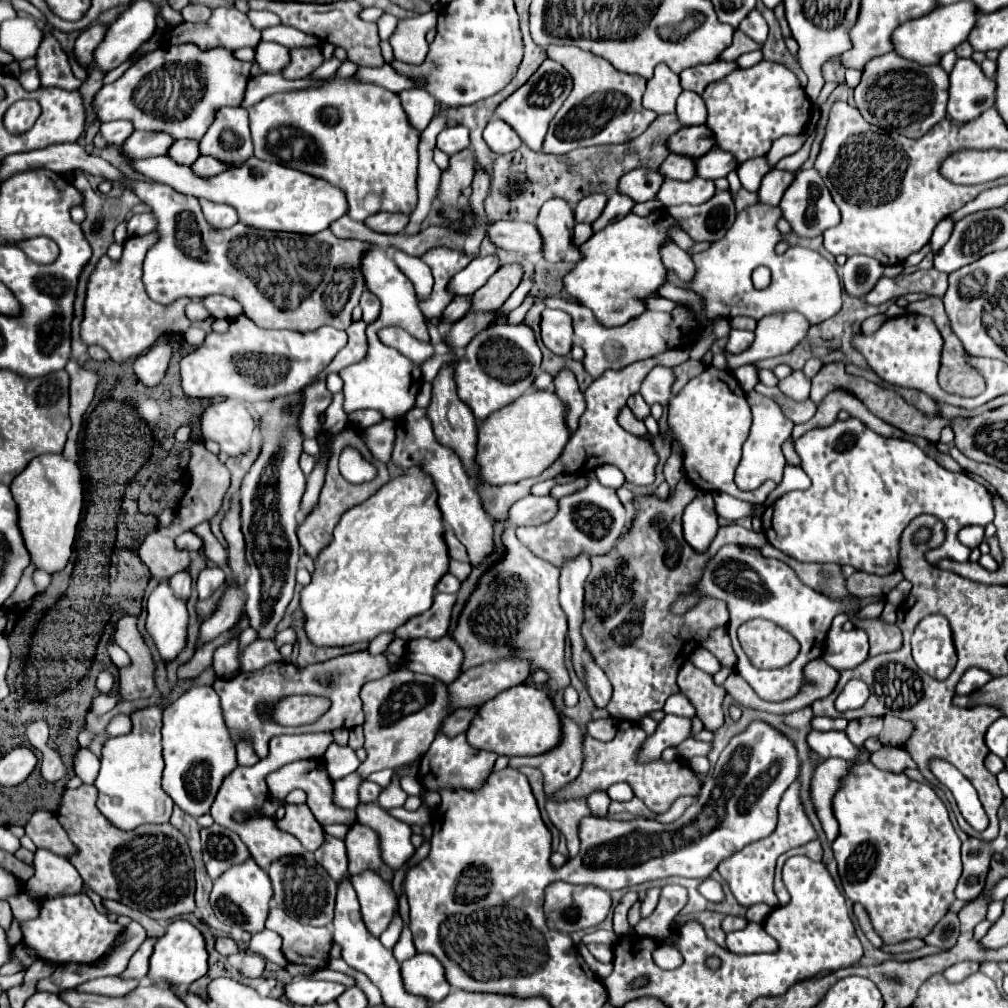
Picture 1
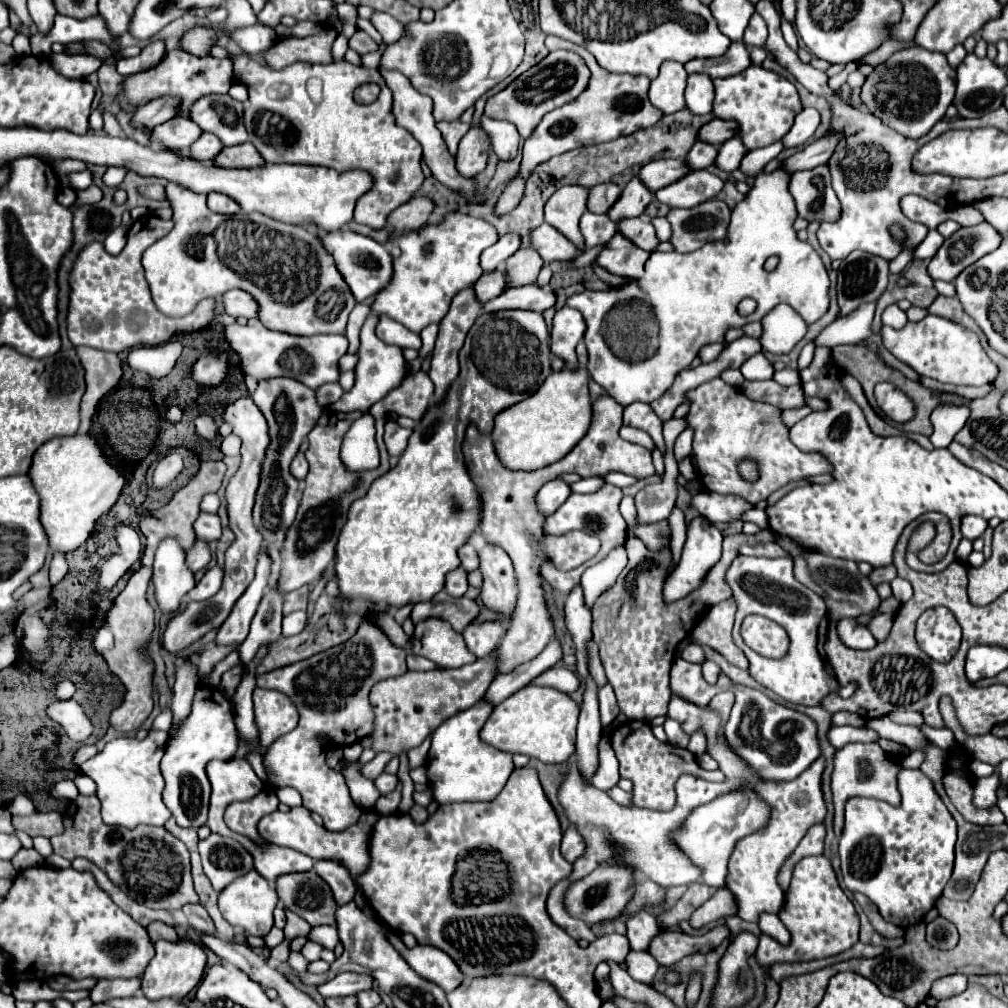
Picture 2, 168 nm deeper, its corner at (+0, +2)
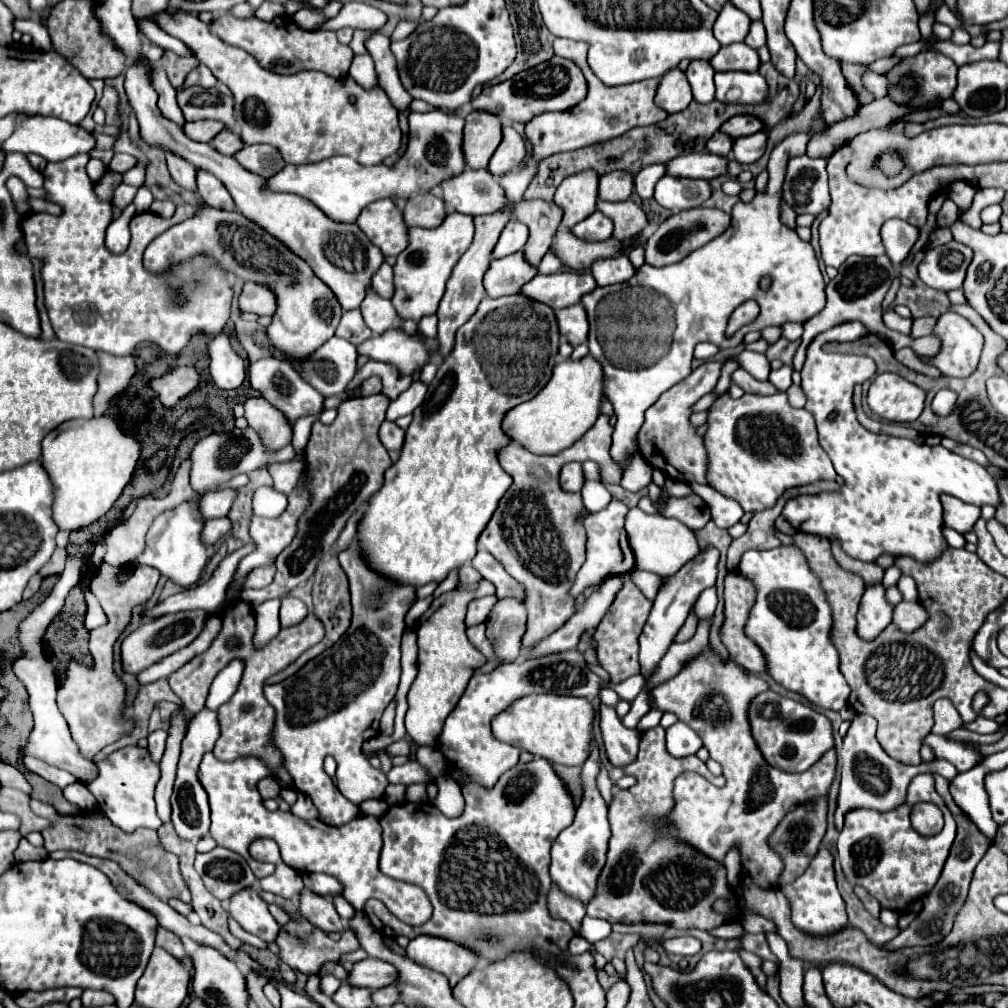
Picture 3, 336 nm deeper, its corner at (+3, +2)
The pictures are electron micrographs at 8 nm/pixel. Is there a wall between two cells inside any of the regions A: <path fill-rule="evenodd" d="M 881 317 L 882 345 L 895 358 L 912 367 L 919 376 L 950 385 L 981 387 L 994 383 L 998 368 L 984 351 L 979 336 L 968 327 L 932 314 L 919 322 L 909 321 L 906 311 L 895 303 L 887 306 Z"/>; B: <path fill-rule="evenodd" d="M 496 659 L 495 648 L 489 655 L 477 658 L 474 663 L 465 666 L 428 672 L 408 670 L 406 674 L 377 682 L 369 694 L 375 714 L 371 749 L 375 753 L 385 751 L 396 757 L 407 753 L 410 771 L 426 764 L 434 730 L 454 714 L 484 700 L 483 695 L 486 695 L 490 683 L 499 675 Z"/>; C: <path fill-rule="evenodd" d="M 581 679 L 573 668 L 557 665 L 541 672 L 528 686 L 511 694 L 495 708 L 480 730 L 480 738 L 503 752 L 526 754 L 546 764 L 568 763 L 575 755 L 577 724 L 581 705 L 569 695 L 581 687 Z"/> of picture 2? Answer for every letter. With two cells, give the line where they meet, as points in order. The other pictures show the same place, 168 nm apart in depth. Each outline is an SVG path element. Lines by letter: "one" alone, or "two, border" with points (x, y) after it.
A: two, border (909, 321), (899, 329), (887, 325), (883, 326)
B: two, border (430, 737), (428, 736), (419, 745), (415, 745), (406, 752)
C: two, border (529, 685), (548, 686), (569, 694)

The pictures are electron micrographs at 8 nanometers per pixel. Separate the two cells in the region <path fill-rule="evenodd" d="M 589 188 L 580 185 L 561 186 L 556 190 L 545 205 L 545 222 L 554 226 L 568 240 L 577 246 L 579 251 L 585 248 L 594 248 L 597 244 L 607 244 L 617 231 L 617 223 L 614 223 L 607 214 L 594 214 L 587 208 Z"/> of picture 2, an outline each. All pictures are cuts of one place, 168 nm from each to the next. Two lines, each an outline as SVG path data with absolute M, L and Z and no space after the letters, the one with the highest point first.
M561 186L545 205L545 222L559 230L581 252L585 250L585 244L579 222L580 217L588 211L588 196L589 188L584 186Z
M589 211L580 217L579 227L586 249L607 244L617 231L617 223L610 216Z

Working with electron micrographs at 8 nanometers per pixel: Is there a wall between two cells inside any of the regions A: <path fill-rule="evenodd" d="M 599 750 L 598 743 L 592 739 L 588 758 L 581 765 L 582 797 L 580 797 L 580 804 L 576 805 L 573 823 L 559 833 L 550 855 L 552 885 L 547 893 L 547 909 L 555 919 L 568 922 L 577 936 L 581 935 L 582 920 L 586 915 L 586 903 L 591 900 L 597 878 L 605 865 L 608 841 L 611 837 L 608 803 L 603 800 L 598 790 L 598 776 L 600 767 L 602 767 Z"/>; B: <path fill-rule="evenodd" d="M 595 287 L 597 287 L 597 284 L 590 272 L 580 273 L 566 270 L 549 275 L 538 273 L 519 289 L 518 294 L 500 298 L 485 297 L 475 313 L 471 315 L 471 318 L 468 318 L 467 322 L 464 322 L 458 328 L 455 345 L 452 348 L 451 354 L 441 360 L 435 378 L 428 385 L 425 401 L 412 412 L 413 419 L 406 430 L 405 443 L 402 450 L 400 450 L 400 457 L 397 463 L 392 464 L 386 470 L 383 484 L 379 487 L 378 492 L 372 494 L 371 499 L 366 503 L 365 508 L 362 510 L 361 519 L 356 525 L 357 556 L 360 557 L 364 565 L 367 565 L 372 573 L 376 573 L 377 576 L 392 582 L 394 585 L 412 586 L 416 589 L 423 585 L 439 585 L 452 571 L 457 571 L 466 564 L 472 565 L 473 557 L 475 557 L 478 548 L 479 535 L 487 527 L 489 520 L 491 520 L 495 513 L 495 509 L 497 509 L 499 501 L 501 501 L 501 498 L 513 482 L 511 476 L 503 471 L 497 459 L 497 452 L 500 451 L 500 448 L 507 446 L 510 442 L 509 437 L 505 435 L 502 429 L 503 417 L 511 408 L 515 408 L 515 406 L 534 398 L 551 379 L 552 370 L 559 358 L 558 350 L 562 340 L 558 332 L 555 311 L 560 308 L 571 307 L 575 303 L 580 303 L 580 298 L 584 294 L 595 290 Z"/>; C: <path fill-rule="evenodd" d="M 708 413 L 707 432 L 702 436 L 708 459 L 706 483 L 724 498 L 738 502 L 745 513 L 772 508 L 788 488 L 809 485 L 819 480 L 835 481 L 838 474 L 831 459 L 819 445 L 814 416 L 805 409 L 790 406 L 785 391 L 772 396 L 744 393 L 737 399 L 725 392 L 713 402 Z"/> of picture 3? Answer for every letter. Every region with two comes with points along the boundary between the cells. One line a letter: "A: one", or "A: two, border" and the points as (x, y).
A: two, border (552, 883), (556, 883), (568, 895), (577, 897), (585, 905)
B: two, border (518, 293), (540, 301), (554, 311)
C: one

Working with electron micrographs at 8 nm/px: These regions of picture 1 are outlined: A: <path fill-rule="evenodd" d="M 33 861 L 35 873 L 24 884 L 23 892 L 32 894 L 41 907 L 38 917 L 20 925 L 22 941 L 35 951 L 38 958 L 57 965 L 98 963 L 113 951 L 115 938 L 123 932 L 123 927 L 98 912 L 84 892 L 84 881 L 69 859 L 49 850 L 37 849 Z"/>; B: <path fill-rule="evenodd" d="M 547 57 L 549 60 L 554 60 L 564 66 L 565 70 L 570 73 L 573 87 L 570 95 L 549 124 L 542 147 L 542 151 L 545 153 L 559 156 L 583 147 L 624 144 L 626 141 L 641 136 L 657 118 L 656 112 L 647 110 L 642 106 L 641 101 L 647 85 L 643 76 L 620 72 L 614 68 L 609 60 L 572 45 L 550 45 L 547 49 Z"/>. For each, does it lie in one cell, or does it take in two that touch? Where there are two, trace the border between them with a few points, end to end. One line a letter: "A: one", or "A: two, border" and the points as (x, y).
A: two, border (83, 892), (79, 891), (69, 895), (56, 896), (50, 899), (46, 898), (40, 903)
B: one

